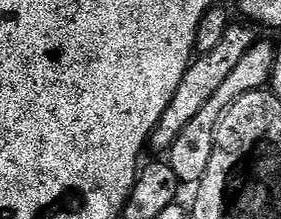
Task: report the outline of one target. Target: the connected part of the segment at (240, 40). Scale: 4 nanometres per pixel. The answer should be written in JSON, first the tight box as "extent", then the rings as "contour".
{"extent":[150,23,257,154],"contour":[[[229,23],[226,34],[222,34],[218,46],[214,46],[210,54],[197,55],[188,65],[186,74],[182,74],[182,82],[178,82],[178,90],[170,106],[166,106],[166,114],[162,114],[162,118],[158,118],[158,126],[154,126],[150,141],[151,151],[153,148],[160,154],[167,153],[168,149],[174,146],[174,142],[178,142],[178,134],[182,134],[182,130],[186,130],[186,125],[198,115],[202,106],[210,102],[210,97],[222,87],[222,81],[234,71],[234,66],[238,66],[238,61],[246,54],[246,50],[250,50],[250,46],[256,44],[257,29],[247,23],[239,23]]]}

